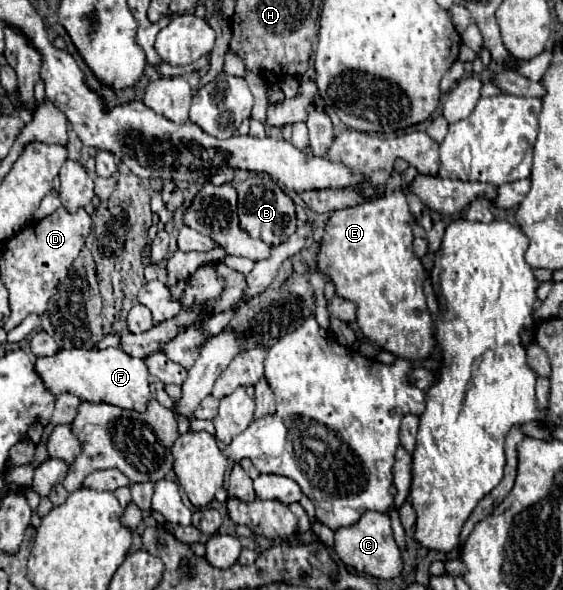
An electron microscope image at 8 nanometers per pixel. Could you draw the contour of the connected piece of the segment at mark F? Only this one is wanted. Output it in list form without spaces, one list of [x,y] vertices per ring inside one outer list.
[[[70,349],[60,351],[54,357],[40,357],[36,361],[36,371],[46,383],[46,389],[52,395],[72,393],[82,401],[94,403],[110,403],[122,409],[146,411],[150,401],[150,387],[148,387],[148,369],[142,359],[130,357],[120,349]]]

